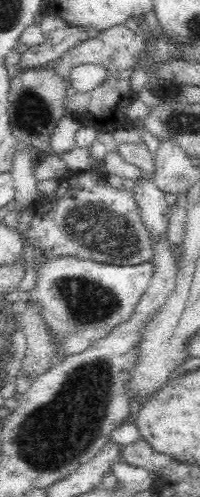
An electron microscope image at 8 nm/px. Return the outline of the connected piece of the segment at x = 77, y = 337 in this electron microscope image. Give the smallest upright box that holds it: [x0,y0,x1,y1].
[28,256,156,360]

